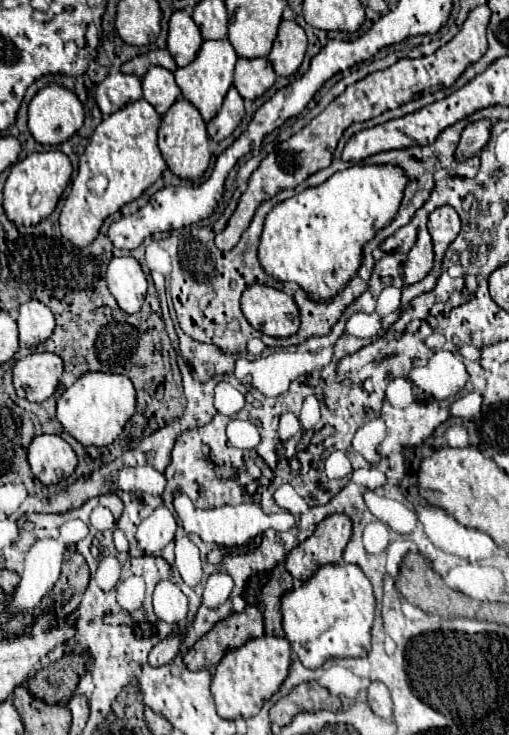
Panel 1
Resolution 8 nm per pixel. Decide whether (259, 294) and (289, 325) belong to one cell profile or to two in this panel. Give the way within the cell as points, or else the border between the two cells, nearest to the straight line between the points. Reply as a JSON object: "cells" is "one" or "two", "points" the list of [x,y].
{"cells":"one","points":[[271,312]]}

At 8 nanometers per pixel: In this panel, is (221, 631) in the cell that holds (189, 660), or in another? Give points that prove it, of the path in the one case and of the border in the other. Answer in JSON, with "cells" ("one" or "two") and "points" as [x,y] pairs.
{"cells":"one","points":[[199,655]]}

